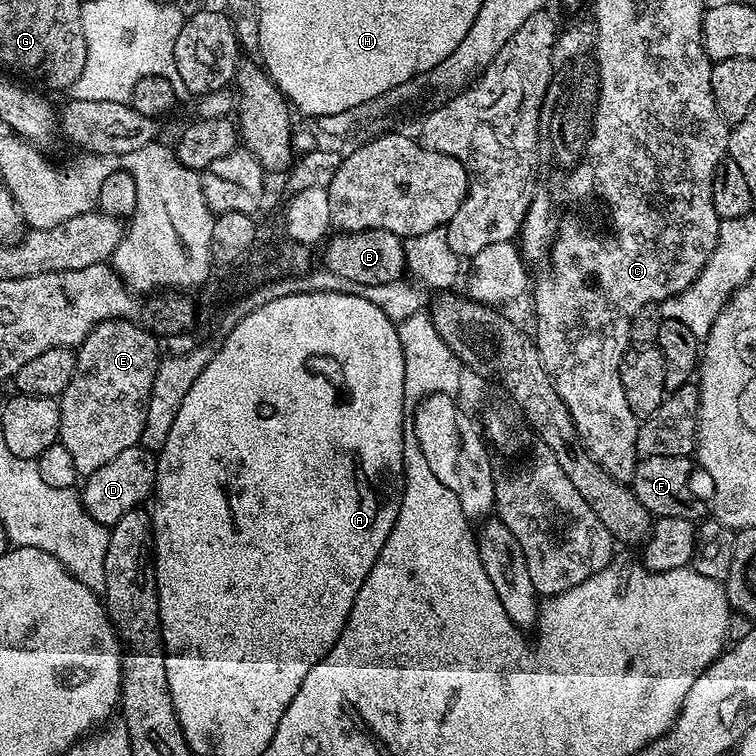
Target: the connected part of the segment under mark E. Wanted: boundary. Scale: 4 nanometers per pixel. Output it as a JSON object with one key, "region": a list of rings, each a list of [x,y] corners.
{"region":[[[107,320],[94,326],[75,349],[76,373],[70,386],[58,397],[58,443],[66,446],[66,451],[74,457],[74,466],[81,477],[94,474],[94,470],[113,461],[122,450],[140,444],[154,374],[162,359],[157,337],[142,325],[134,320]]]}

